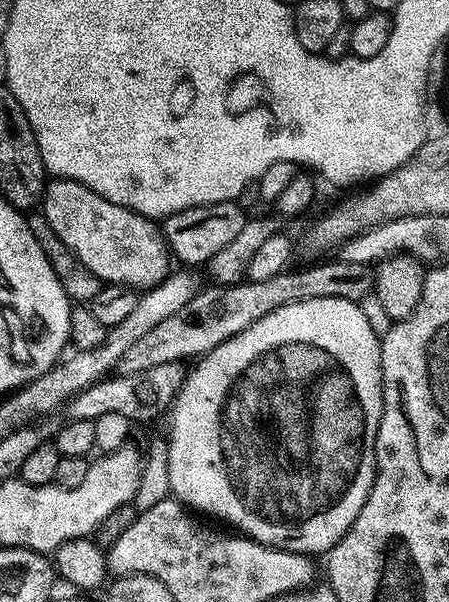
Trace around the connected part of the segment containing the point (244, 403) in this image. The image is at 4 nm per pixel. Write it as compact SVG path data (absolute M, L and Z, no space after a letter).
M321 298L276 308L276 312L268 312L268 316L244 328L244 332L224 340L224 344L201 355L191 366L194 367L183 377L182 386L175 394L169 411L169 493L191 511L202 516L211 514L212 517L227 522L222 523L227 527L241 532L245 537L263 542L266 546L274 546L277 550L291 550L297 554L325 555L346 535L348 528L352 528L352 520L360 516L360 508L364 508L364 500L368 500L368 492L374 483L374 445L382 419L382 343L380 336L372 332L372 324L368 324L361 305L343 298Z

